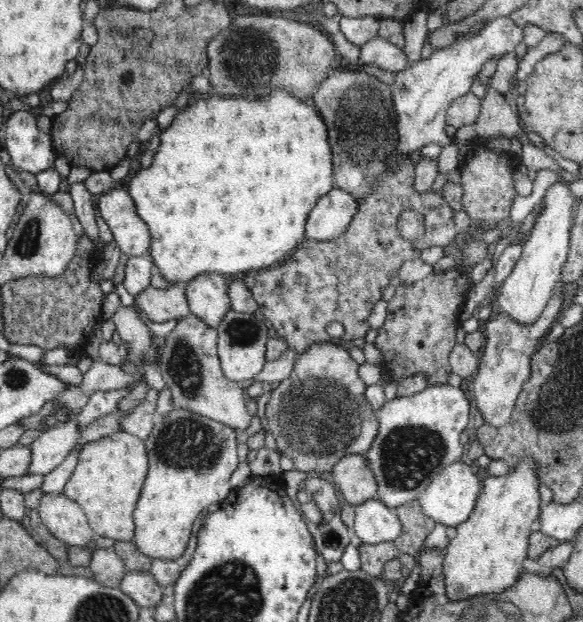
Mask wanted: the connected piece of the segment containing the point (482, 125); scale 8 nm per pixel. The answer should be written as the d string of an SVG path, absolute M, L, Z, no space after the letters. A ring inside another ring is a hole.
M487 85L482 107L475 123L450 131L459 146L481 136L505 136L508 138L522 135L517 120L518 115L506 104L505 95Z

